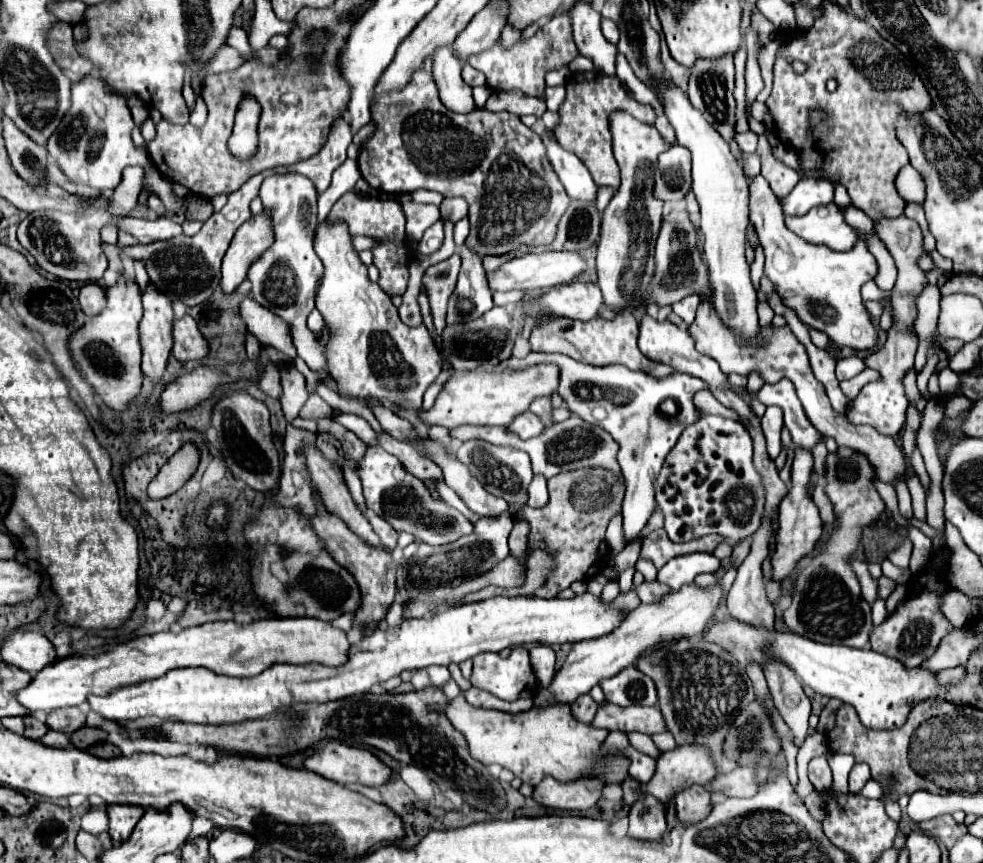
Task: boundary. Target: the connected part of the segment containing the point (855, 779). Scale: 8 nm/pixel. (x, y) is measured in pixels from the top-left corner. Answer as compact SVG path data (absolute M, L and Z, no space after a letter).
M855 764L853 770L851 770L851 774L849 774L849 790L851 790L853 794L859 792L869 778L871 778L869 766L867 766L867 764Z

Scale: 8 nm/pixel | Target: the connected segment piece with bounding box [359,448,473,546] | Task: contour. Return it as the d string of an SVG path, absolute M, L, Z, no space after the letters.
M369 448L365 458L359 462L359 478L363 482L365 504L385 518L397 532L415 534L425 544L449 544L461 536L471 534L473 522L467 520L459 510L447 506L441 498L433 498L423 480L415 478L397 462L393 454L379 448Z

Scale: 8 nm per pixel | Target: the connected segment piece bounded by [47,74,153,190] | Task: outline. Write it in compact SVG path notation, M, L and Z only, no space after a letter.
M85 74L79 82L75 82L71 86L71 108L47 144L49 154L59 162L71 182L97 190L113 190L121 182L125 166L153 166L147 150L137 148L131 140L135 124L125 98L115 92L107 92L107 88L105 80L93 74Z

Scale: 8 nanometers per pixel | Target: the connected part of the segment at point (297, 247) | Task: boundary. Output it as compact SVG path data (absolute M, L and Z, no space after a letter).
M275 174L263 180L259 198L263 200L265 208L273 210L275 242L249 268L253 296L259 304L267 306L291 326L297 354L307 362L307 366L311 370L325 370L325 348L305 326L307 314L315 308L315 290L319 288L319 278L323 278L323 264L313 250L317 230L317 190L313 182L301 174Z

